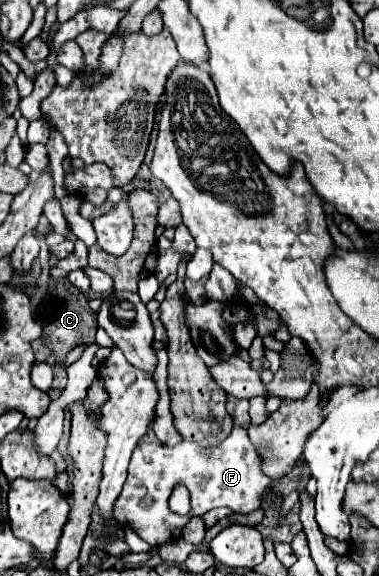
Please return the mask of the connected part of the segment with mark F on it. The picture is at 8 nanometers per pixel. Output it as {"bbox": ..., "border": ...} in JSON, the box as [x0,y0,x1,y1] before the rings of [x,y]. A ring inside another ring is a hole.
{"bbox":[102,425,270,547],"border":[[[234,425],[232,433],[214,447],[200,447],[194,441],[182,441],[174,447],[162,443],[138,443],[130,467],[124,491],[116,501],[114,527],[106,527],[102,537],[114,537],[120,529],[130,527],[152,547],[160,547],[180,537],[182,529],[192,517],[202,517],[210,509],[230,507],[234,513],[252,513],[260,509],[264,489],[270,487],[268,477],[260,469],[260,457],[256,447],[248,439],[248,431]],[[184,485],[190,491],[190,513],[176,515],[168,507],[172,491]]]}

